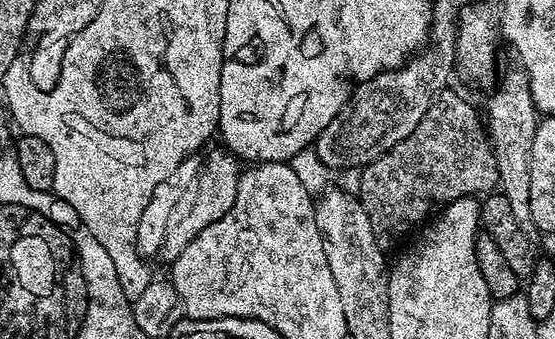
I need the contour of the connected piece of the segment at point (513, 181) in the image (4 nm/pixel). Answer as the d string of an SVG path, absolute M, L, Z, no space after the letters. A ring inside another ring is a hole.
M524 69L507 72L502 79L500 76L491 94L493 96L489 99L487 134L493 144L495 165L499 165L499 194L511 201L511 209L519 225L523 225L523 233L533 237L538 234L538 230L533 224L531 209L531 145L535 141L539 112L529 88L528 73Z

